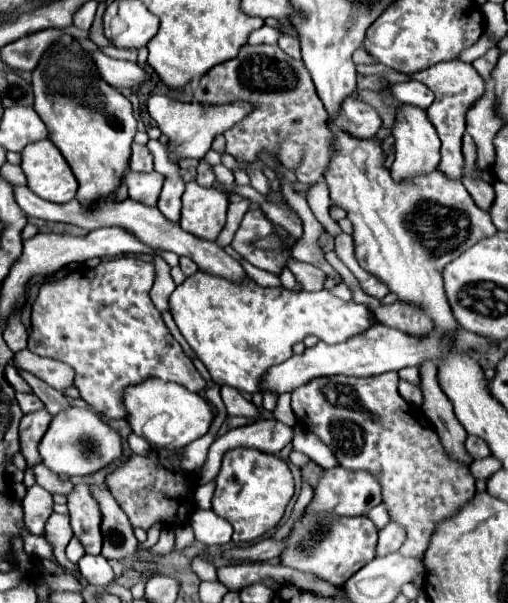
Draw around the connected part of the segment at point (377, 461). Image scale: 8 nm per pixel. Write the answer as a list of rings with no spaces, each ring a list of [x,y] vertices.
[[[398,372],[370,378],[316,378],[292,392],[292,410],[302,408],[298,412],[302,424],[332,448],[340,466],[376,476],[390,520],[396,520],[406,532],[400,554],[422,558],[436,522],[452,516],[458,506],[472,500],[476,488],[470,466],[452,460],[422,410],[398,394],[398,380]]]

